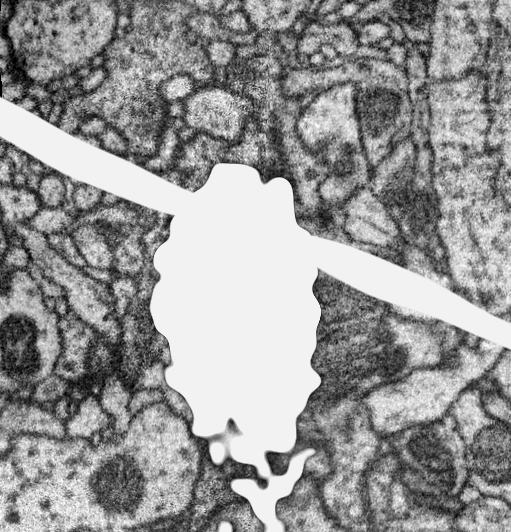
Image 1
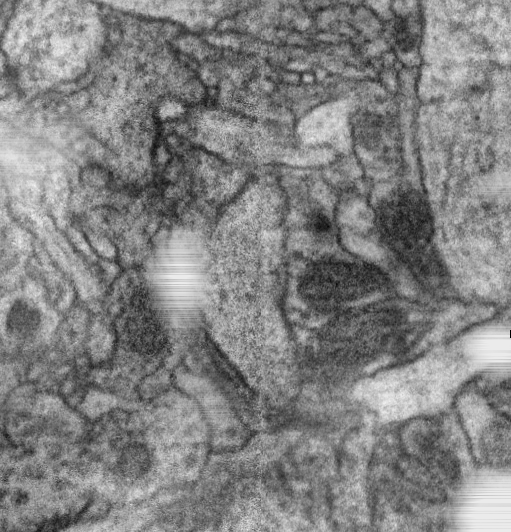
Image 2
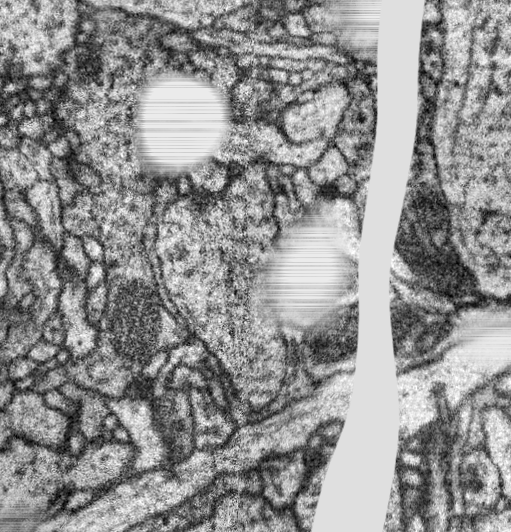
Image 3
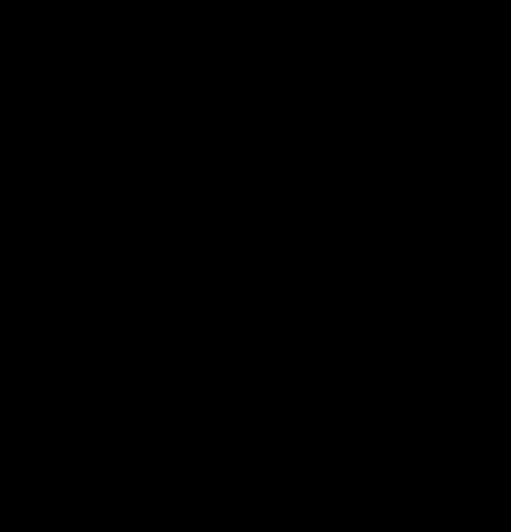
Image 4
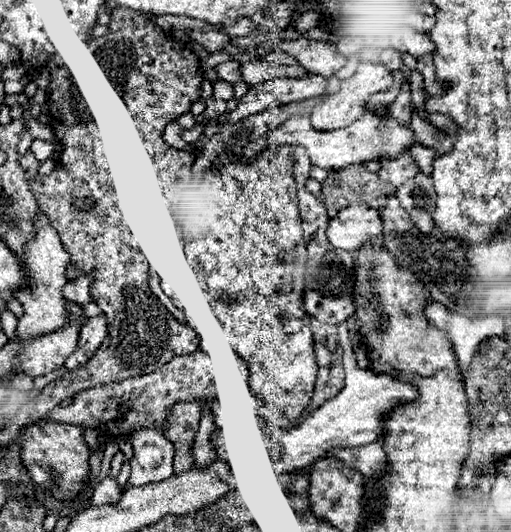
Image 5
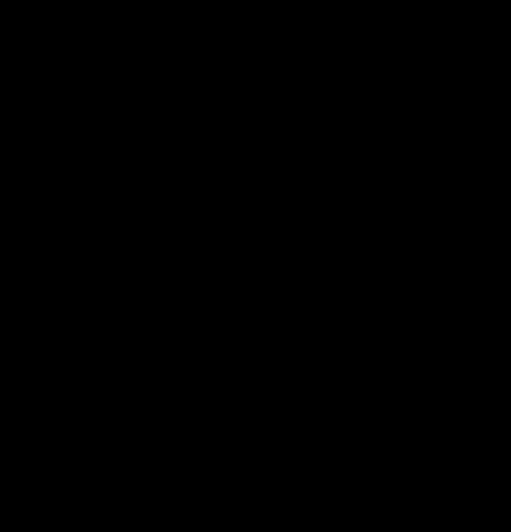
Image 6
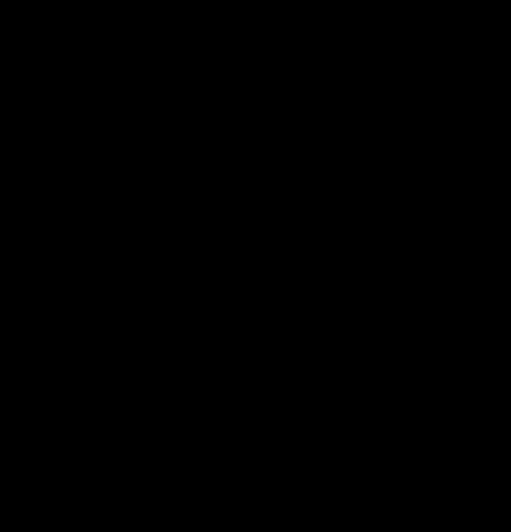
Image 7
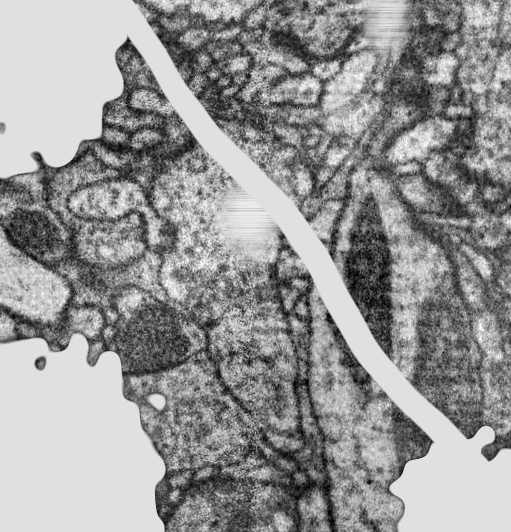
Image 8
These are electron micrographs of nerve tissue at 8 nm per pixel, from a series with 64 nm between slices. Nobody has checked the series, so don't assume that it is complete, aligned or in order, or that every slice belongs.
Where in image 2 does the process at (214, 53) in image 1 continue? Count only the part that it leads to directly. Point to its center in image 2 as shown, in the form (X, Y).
(207, 74)

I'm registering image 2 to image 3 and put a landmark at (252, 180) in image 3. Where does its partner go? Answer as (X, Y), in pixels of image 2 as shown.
(265, 182)

